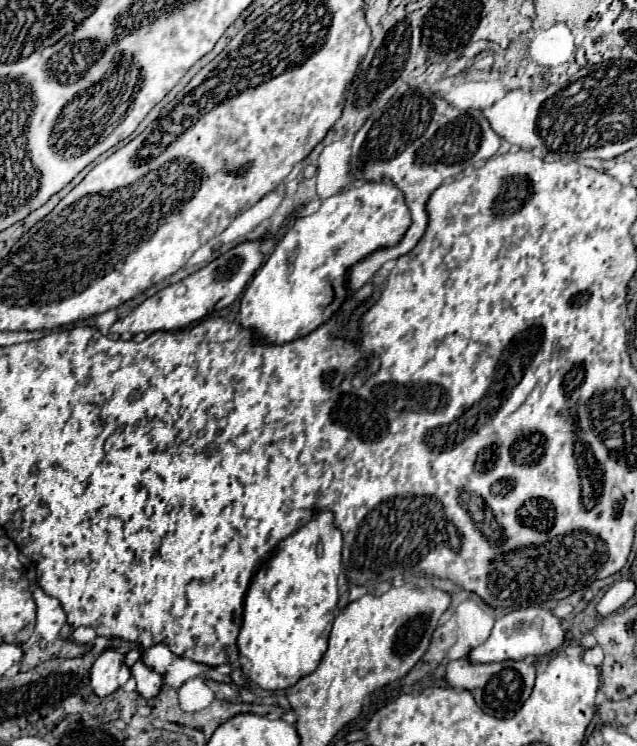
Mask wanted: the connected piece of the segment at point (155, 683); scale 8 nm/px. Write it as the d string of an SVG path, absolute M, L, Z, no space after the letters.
M142 661L132 667L132 675L134 675L136 683L138 683L136 691L138 691L142 697L146 697L146 699L156 697L156 695L160 693L162 685L164 685L164 675L158 673L158 671L154 671L152 667L148 667L148 665L142 663Z

